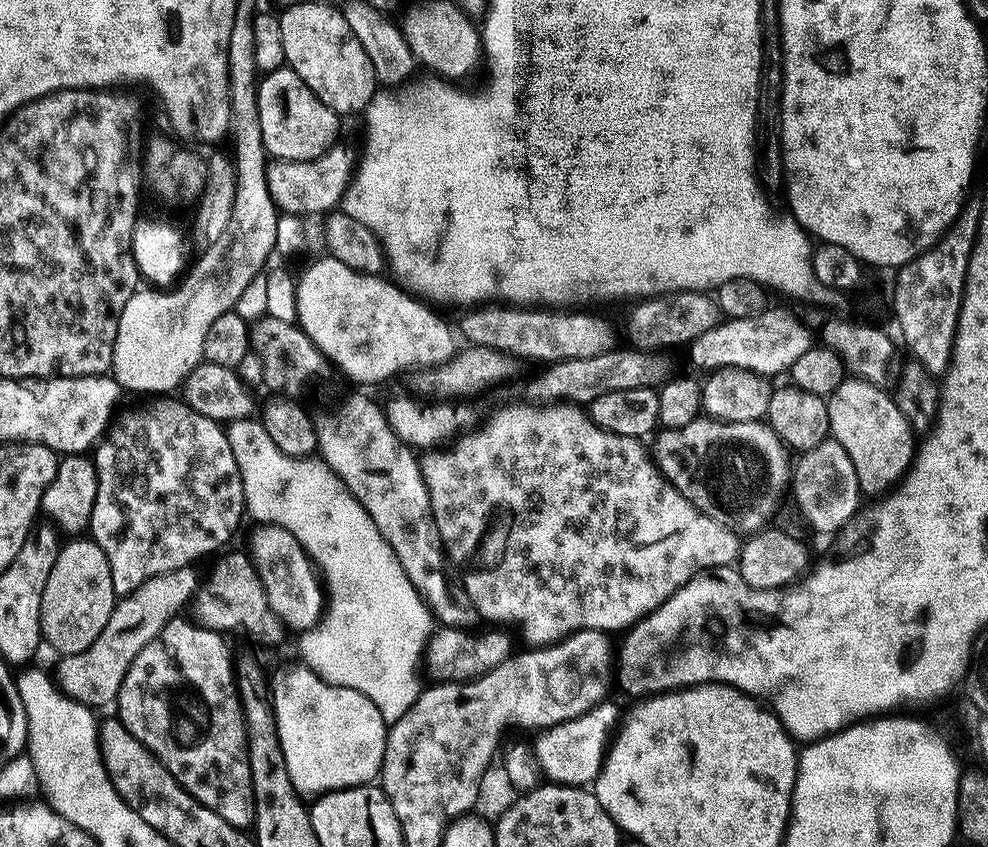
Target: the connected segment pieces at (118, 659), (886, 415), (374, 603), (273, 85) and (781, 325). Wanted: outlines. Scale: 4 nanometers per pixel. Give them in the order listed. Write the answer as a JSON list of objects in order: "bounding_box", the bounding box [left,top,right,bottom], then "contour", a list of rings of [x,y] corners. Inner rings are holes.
[{"bounding_box":[54,567,198,710],"contour":[[[191,567],[179,568],[161,576],[155,576],[140,586],[136,592],[123,597],[110,614],[110,622],[102,626],[102,634],[73,656],[60,656],[54,679],[61,692],[79,704],[99,710],[120,695],[120,687],[140,651],[153,640],[172,620],[181,615],[184,607],[198,591],[198,579]]]},{"bounding_box":[827,378,918,498],"contour":[[[845,378],[827,397],[828,430],[831,439],[837,440],[854,462],[860,491],[865,497],[880,498],[891,493],[909,472],[918,451],[912,427],[897,406],[895,399],[884,393],[878,384],[865,380]]]},{"bounding_box":[226,418,434,722],"contour":[[[256,418],[231,421],[227,425],[226,431],[230,442],[230,450],[234,450],[234,462],[238,462],[238,470],[242,478],[242,490],[244,491],[244,507],[247,515],[260,520],[256,522],[263,522],[265,525],[276,524],[285,528],[290,534],[294,534],[294,538],[298,538],[300,545],[304,547],[309,557],[312,557],[318,563],[319,571],[326,583],[327,593],[330,595],[330,599],[326,604],[326,611],[320,623],[299,637],[300,652],[304,655],[302,657],[303,663],[311,668],[313,672],[319,674],[327,684],[346,686],[350,690],[358,690],[358,694],[366,694],[366,698],[370,698],[370,702],[374,702],[374,706],[378,706],[384,721],[393,722],[402,718],[414,706],[415,700],[418,699],[422,691],[422,684],[420,684],[419,674],[416,673],[416,667],[419,664],[421,667],[422,653],[427,649],[428,640],[432,637],[434,617],[418,594],[418,590],[414,590],[410,578],[406,578],[406,570],[402,570],[402,562],[398,562],[394,550],[390,550],[390,542],[386,542],[386,538],[382,538],[382,534],[378,534],[378,526],[374,526],[374,518],[370,518],[370,514],[366,514],[366,510],[357,503],[355,498],[343,492],[341,485],[335,480],[332,469],[323,460],[319,458],[295,460],[286,454],[282,454],[282,450],[278,450],[278,446],[274,446],[274,442],[270,442],[270,434],[266,434],[263,423]]]},{"bounding_box":[256,66,341,160],"contour":[[[281,66],[267,73],[259,81],[256,92],[258,116],[261,118],[262,142],[269,157],[278,160],[313,160],[337,143],[339,136],[336,135],[340,132],[341,117],[316,97],[314,90],[310,90],[310,86],[306,86],[306,82],[298,78],[294,69]]]},{"bounding_box":[690,308,814,378],"contour":[[[772,308],[769,310],[761,310],[756,315],[746,316],[740,319],[725,319],[716,325],[715,328],[706,330],[706,334],[702,334],[697,340],[693,340],[690,344],[692,350],[692,364],[696,368],[708,368],[707,370],[715,370],[718,368],[741,368],[746,372],[755,372],[757,376],[765,378],[773,378],[779,372],[787,373],[794,366],[794,362],[798,362],[798,358],[802,358],[802,354],[806,354],[808,348],[813,347],[814,340],[806,329],[800,325],[799,320],[791,316],[788,312],[783,312],[780,308]]]}]

